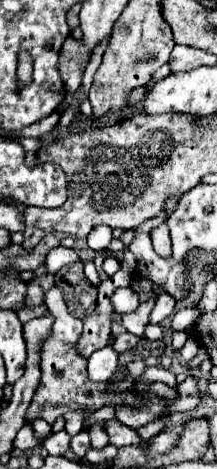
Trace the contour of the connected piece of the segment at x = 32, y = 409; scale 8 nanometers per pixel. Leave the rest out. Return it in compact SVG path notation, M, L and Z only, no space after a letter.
M57 303L55 307L51 307L51 311L55 315L55 323L51 327L49 337L41 345L41 361L39 361L41 381L39 381L39 387L25 413L25 421L31 425L35 419L49 421L49 419L63 415L65 411L83 411L85 413L83 423L85 423L93 411L97 411L105 405L113 405L113 407L125 405L131 409L141 409L149 401L147 385L143 385L141 381L135 381L135 379L125 379L115 387L115 391L111 391L109 383L91 381L87 375L87 357L83 357L75 349L75 343L83 333L83 321L73 317L63 303Z

